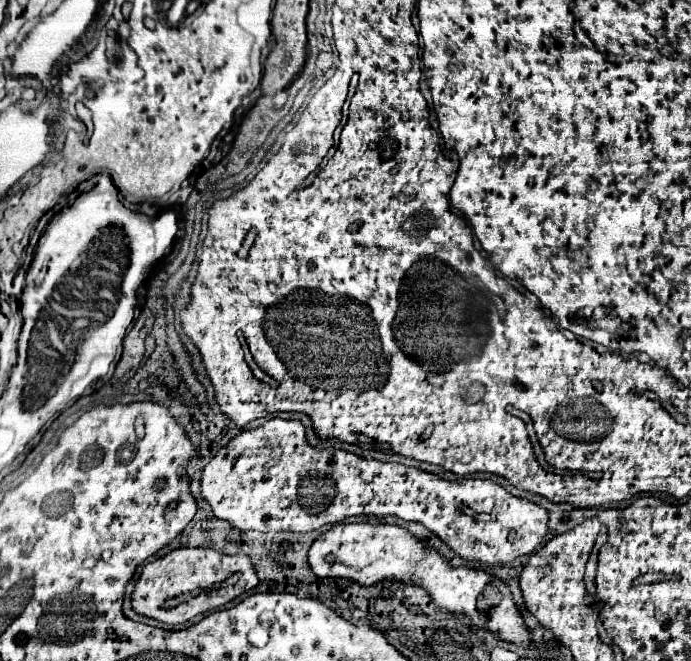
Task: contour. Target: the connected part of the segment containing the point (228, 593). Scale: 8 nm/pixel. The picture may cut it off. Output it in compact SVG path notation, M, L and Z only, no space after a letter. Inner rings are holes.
M181 547L143 567L133 593L133 609L139 615L177 625L193 619L199 613L227 605L241 593L257 587L257 583L259 579L247 555L225 555L213 549Z

